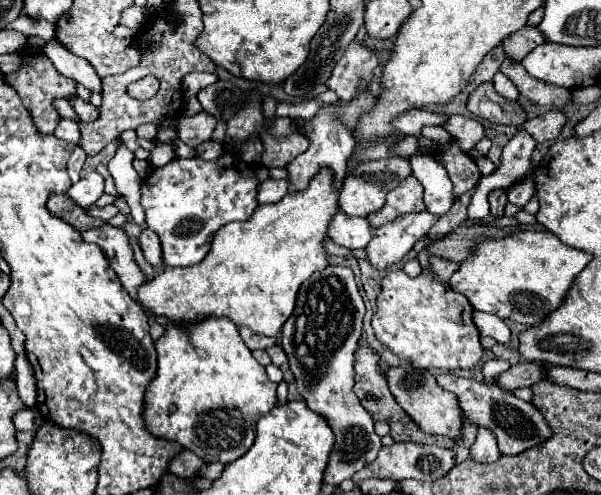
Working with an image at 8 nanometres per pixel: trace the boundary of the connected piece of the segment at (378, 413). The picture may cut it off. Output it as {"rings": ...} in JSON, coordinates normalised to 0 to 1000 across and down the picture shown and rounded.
{"rings":[[[594,701],[591,709],[591,798],[594,806],[601,810],[601,818],[614,830],[614,838],[624,846],[624,851],[641,851],[647,863],[651,863],[651,883],[657,895],[667,895],[667,891],[687,891],[687,895],[704,895],[704,899],[730,899],[730,903],[740,903],[740,907],[754,907],[757,891],[744,887],[744,883],[724,883],[724,879],[707,879],[694,867],[694,859],[671,834],[671,826],[661,818],[657,802],[651,798],[647,782],[644,782],[644,762],[641,754],[634,749],[631,741],[631,717],[627,709],[621,709],[617,701]]]}

